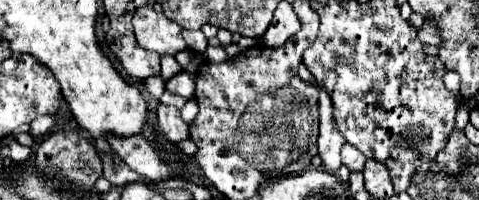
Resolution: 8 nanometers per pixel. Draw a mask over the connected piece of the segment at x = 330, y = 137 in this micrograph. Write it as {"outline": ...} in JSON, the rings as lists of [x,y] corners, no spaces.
{"outline":[[[302,66],[300,72],[304,74],[304,80],[310,82],[312,86],[318,88],[318,112],[320,112],[320,134],[318,134],[318,150],[320,150],[320,158],[324,162],[324,168],[332,174],[338,172],[342,160],[340,160],[340,148],[344,146],[344,138],[338,132],[334,118],[332,118],[332,100],[328,96],[328,92],[314,80],[314,76]]]}

